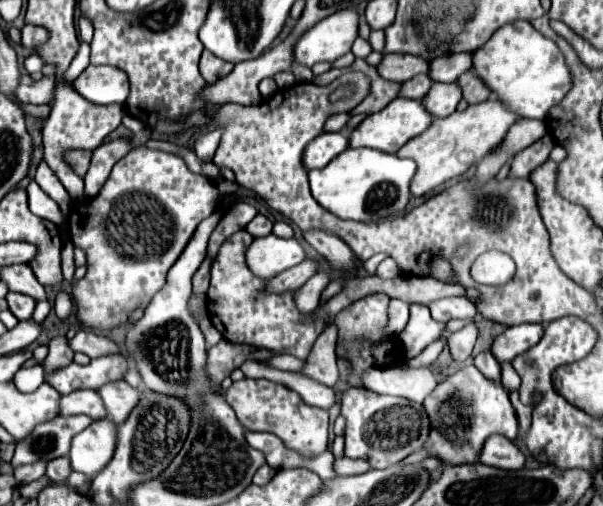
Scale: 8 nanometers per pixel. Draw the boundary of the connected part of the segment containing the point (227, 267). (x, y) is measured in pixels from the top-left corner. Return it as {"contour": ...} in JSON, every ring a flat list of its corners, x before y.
{"contour":[[239,230,239,234,233,234,227,242,223,242,211,268,211,286,207,292,209,318,227,342,265,348,273,354,291,354,299,360,307,360,315,340,327,328,331,318,313,318,313,314,303,316,295,304,295,290,279,294,269,292,267,280,255,276,245,262,245,252,253,240,255,238,247,230]]}

